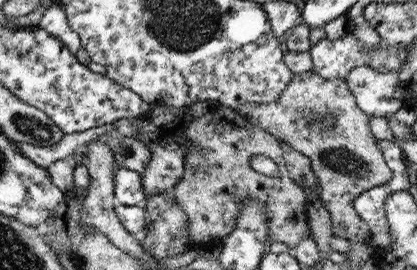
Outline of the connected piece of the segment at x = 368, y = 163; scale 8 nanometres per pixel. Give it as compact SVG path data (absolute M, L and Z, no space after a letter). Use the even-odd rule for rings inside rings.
M312 70L293 73L292 81L276 101L245 103L238 112L311 159L311 170L321 184L322 203L330 213L334 239L348 239L350 242L371 240L370 227L356 212L354 202L369 189L389 183L392 172L370 130L371 116L359 109L344 80L323 79ZM326 115L335 118L335 129L322 127L321 120Z

